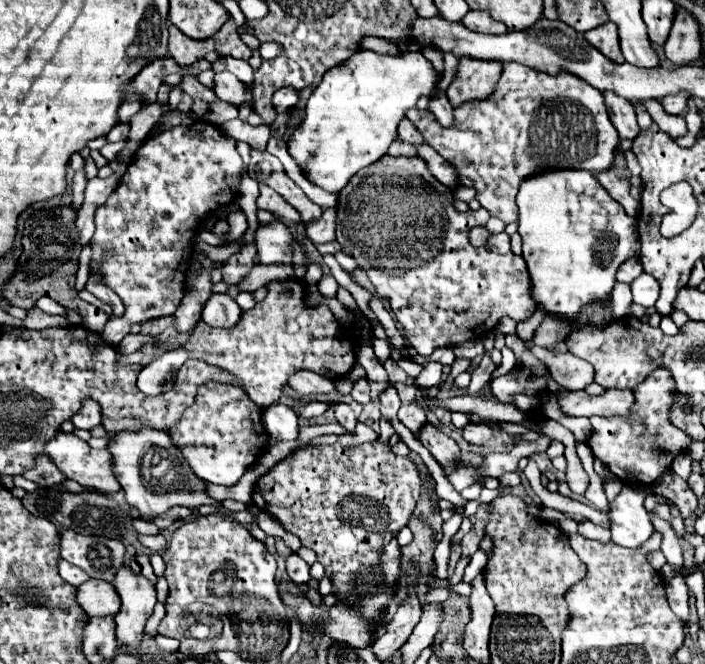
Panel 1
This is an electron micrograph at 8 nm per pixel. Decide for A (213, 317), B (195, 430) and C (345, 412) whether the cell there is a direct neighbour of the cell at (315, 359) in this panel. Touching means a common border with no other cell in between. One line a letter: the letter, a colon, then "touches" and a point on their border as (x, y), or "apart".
A: touches (221, 327)
B: touches (253, 400)
C: apart

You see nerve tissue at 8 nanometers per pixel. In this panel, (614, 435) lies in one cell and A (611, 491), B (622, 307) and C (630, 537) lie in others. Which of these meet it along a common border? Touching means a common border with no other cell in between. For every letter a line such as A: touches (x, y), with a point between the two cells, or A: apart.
A: touches (617, 478)
B: apart
C: touches (636, 485)

